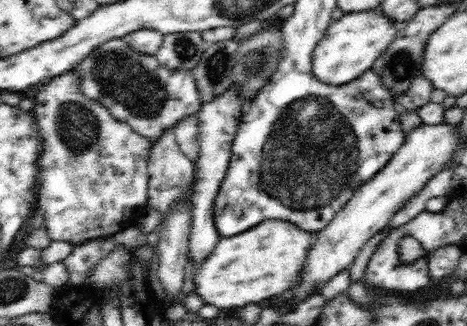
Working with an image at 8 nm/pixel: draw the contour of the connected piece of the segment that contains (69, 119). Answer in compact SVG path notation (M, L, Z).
M76 73L55 76L37 89L39 91L35 95L32 111L36 117L42 148L38 161L39 181L35 210L43 217L43 228L50 241L64 241L77 247L89 242L89 239L108 238L132 224L138 224L140 216L148 206L148 159L154 141L141 137L126 123L117 121L97 102L83 97L78 90Z

